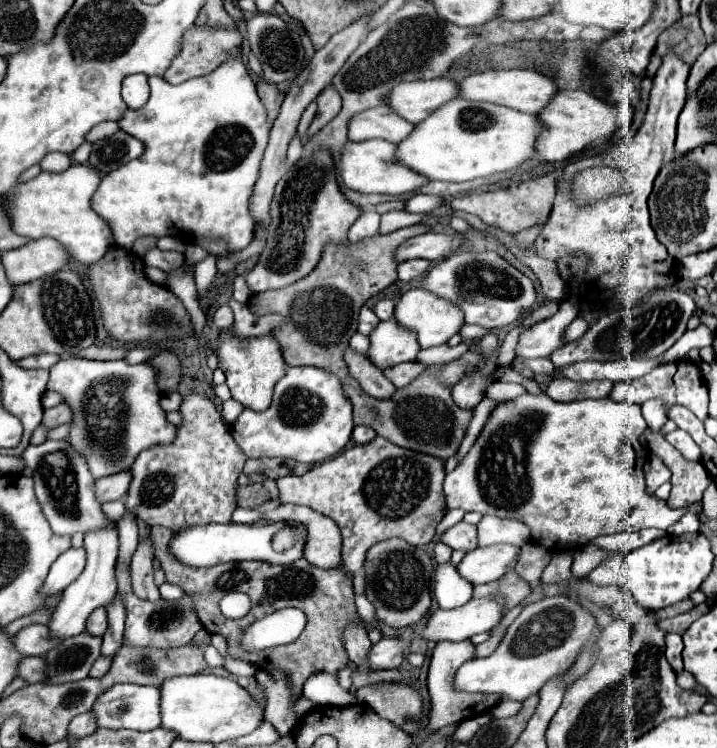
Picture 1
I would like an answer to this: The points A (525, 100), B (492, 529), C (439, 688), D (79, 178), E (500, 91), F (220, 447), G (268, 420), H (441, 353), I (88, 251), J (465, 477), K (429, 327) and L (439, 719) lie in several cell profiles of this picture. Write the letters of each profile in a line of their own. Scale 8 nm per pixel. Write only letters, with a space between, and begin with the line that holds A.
A E
B
C L
D I
F
G
H
J
K

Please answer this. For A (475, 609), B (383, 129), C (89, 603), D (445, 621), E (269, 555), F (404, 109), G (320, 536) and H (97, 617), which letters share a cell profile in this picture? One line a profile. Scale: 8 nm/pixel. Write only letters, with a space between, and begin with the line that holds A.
A D
B
C
E
F
G
H

